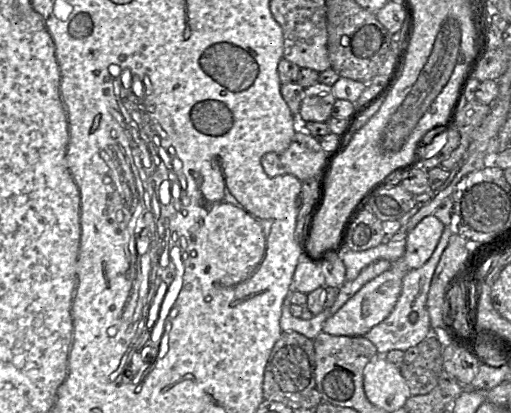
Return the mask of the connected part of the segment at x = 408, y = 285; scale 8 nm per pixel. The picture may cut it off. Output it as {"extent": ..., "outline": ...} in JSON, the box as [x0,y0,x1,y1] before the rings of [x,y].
{"extent":[365,224,456,355],"outline":[[[452,224],[445,226],[439,243],[428,261],[422,267],[411,270],[405,275],[401,294],[392,312],[366,333],[365,337],[374,344],[379,355],[386,355],[386,353],[394,349],[406,351],[432,333],[427,309],[427,296],[435,269],[449,243],[451,235],[454,233],[456,233],[456,229]]]}

